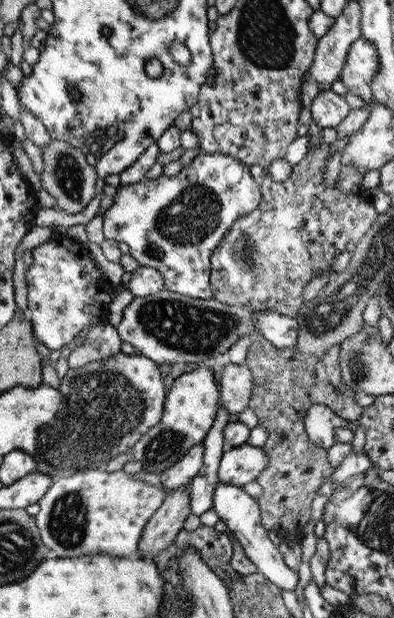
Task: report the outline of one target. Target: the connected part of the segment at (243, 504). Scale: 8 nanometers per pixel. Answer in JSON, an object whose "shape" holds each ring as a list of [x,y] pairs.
{"shape":[[[220,483],[214,493],[213,508],[227,525],[226,532],[232,534],[235,539],[239,539],[245,555],[255,564],[258,574],[265,575],[280,590],[295,592],[299,584],[299,574],[285,564],[281,552],[269,539],[267,530],[262,526],[256,499],[245,493],[241,487]]]}

